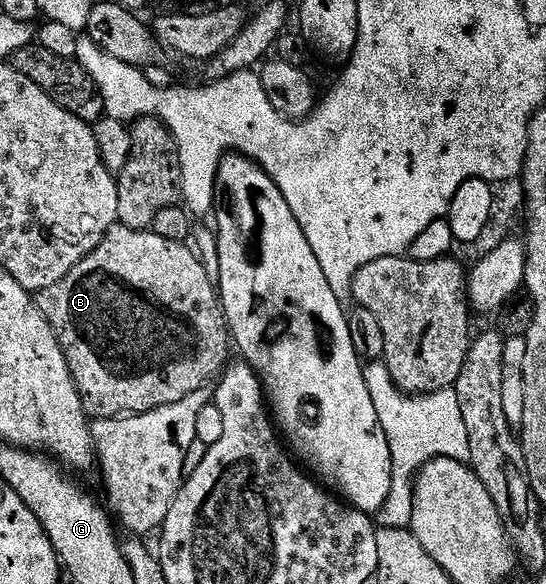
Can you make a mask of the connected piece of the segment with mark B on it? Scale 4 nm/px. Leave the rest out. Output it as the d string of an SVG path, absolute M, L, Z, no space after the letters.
M115 224L108 230L108 234L100 242L100 246L96 246L96 250L92 254L85 256L63 280L56 282L56 286L48 286L42 292L37 293L36 299L38 308L44 314L44 318L48 318L48 322L64 350L70 373L82 396L82 405L86 415L94 420L112 420L119 416L151 412L160 406L180 402L184 398L188 398L188 394L203 391L209 380L217 381L231 359L232 337L230 327L226 324L226 315L222 309L216 281L208 278L204 266L198 260L198 253L194 251L193 247L168 242L168 238L160 238L153 230L137 232L123 224Z

